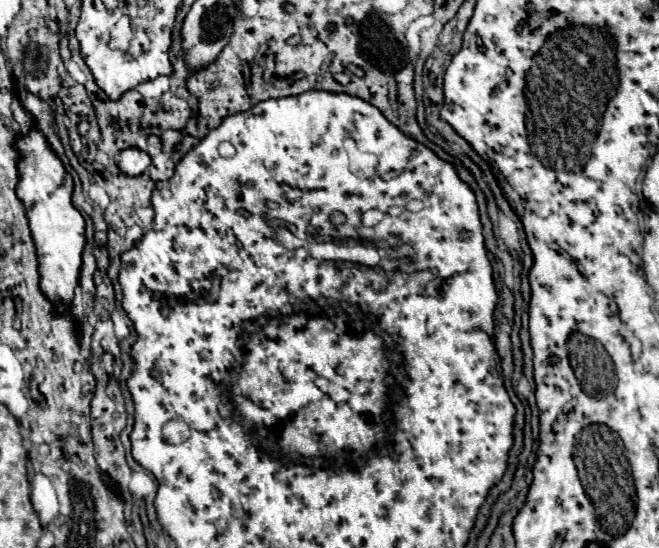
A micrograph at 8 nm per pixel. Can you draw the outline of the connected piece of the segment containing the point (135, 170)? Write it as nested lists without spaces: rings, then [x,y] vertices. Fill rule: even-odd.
[[[126,148],[126,150],[122,150],[120,158],[122,158],[122,166],[120,168],[128,176],[140,176],[152,164],[150,156],[144,150],[138,150],[138,148]]]

